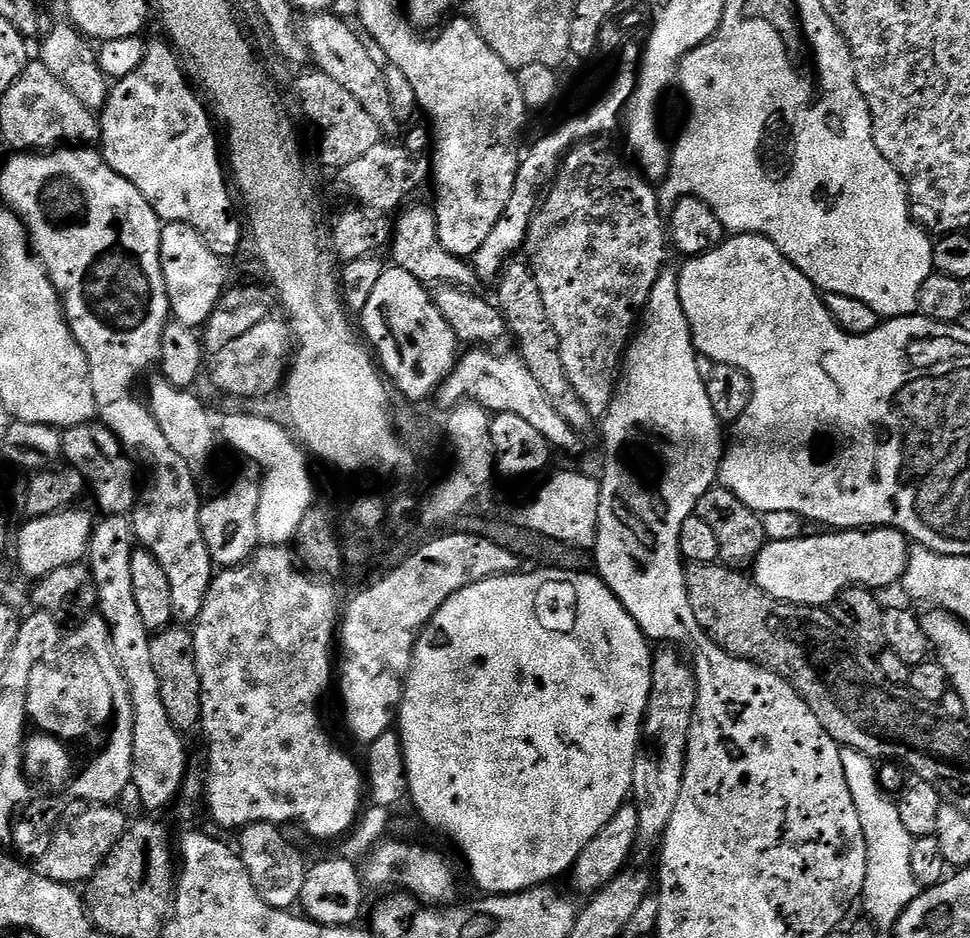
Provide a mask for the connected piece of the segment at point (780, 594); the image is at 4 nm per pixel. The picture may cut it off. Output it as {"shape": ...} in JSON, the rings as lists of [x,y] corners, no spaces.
{"shape":[[[874,528],[871,530],[832,530],[827,533],[829,536],[800,536],[797,540],[773,540],[769,539],[764,545],[764,549],[758,554],[754,565],[754,582],[766,594],[770,594],[775,600],[784,600],[787,604],[804,604],[808,608],[824,608],[831,605],[836,597],[848,588],[861,587],[869,590],[881,590],[888,588],[891,584],[899,585],[904,579],[904,572],[907,570],[908,552],[910,541],[902,532],[895,528]]]}

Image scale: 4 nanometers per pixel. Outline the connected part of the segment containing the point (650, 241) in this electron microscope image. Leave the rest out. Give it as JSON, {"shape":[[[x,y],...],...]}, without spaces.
{"shape":[[[600,142],[579,143],[576,147],[569,149],[560,163],[559,172],[556,173],[547,189],[547,192],[549,191],[548,197],[545,195],[539,201],[529,224],[528,236],[524,240],[522,249],[526,263],[532,269],[534,278],[538,282],[538,290],[542,296],[542,306],[546,310],[546,318],[550,318],[550,326],[554,326],[554,334],[558,334],[558,346],[562,354],[562,366],[566,370],[566,378],[570,378],[570,386],[574,390],[574,394],[583,402],[584,409],[592,418],[602,418],[608,412],[625,351],[634,335],[634,329],[641,319],[643,310],[648,304],[650,290],[654,286],[654,282],[658,282],[658,274],[666,266],[667,260],[664,259],[667,258],[668,252],[670,253],[670,233],[666,227],[665,213],[660,213],[660,208],[662,209],[661,197],[658,192],[656,196],[655,190],[652,189],[655,187],[635,167],[632,169],[627,168],[624,164],[619,164],[615,154],[598,143]]]}

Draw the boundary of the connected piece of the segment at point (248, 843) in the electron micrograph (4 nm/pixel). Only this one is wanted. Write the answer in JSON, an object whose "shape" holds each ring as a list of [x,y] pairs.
{"shape":[[[248,824],[239,829],[238,851],[250,874],[250,882],[254,884],[254,890],[258,892],[262,902],[272,908],[288,910],[299,901],[302,894],[306,863],[300,857],[299,850],[280,832],[283,831],[274,824]]]}

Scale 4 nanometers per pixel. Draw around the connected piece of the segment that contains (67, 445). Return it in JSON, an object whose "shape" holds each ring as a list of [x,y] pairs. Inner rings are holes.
{"shape":[[[81,424],[78,428],[69,428],[62,436],[62,456],[71,467],[84,477],[87,487],[96,495],[96,504],[101,513],[110,516],[122,516],[131,513],[137,502],[137,477],[132,477],[128,464],[122,457],[116,456],[117,437],[104,426]]]}

